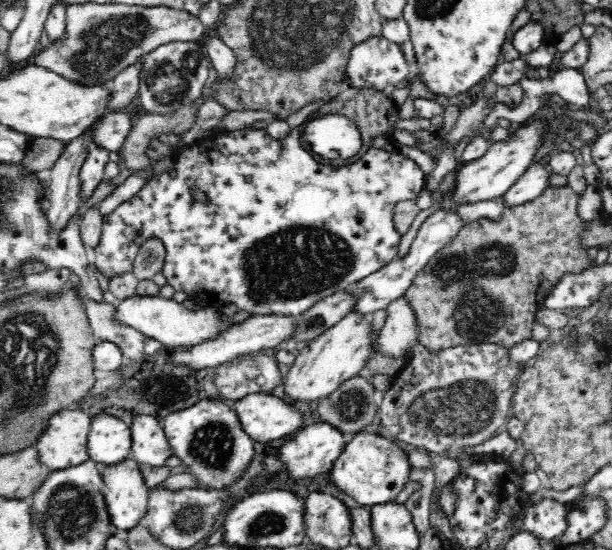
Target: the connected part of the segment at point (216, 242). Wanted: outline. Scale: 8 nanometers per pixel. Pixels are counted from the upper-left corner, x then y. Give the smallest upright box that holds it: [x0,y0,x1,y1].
[94,125,428,316]

